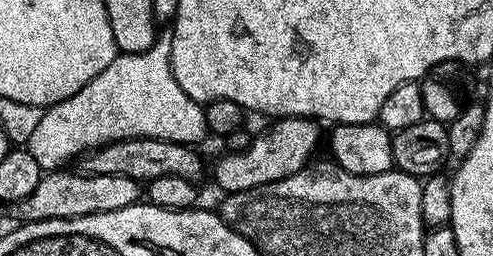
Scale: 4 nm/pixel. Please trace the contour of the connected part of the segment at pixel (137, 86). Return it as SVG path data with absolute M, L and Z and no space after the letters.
M160 33L155 42L145 52L136 54L116 53L115 59L81 92L61 100L57 104L46 107L44 116L28 138L25 149L33 160L45 172L58 170L68 165L70 158L78 159L89 150L96 150L98 146L104 146L117 140L126 138L160 138L170 142L182 142L184 144L199 144L203 137L208 137L209 131L205 120L205 109L200 103L193 101L177 84L171 67L171 36L170 33Z

